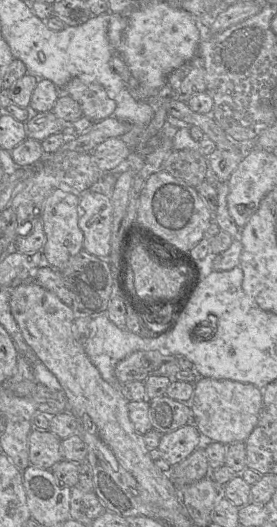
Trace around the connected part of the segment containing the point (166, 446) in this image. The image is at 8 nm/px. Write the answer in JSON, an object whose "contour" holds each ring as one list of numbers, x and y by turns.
{"contour":[[194,423,163,434,158,449,161,457,172,467,186,459,204,440]]}

